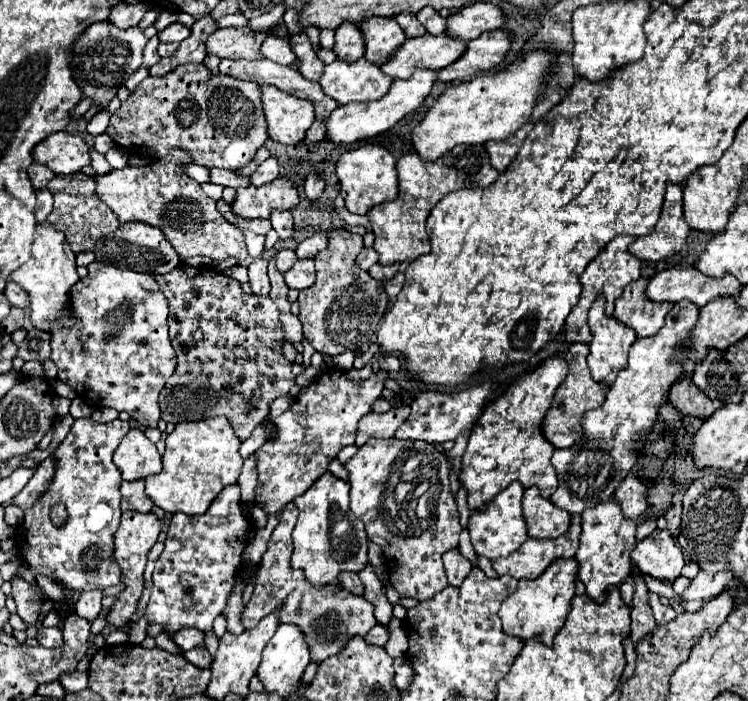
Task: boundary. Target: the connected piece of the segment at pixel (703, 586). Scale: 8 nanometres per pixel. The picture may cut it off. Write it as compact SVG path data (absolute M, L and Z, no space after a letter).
M700 572L692 580L692 584L680 594L680 598L682 600L710 600L718 596L730 580L732 580L730 572L718 572L718 574Z

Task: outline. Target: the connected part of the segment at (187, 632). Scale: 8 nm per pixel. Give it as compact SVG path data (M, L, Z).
M180 628L180 632L172 634L172 640L182 652L186 652L186 650L194 648L194 644L204 642L204 632L198 632L196 628Z

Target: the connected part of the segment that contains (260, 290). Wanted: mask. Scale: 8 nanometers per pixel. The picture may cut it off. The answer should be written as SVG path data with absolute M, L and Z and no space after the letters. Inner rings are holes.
M256 258L248 266L248 284L254 294L268 294L270 292L270 280L266 274L266 266L268 266L268 262L264 258Z

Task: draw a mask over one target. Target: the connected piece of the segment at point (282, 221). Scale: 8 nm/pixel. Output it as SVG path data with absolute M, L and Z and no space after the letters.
M274 210L272 216L270 216L270 222L272 222L272 228L278 232L278 236L280 236L282 240L286 240L286 238L292 236L294 220L292 220L292 214L290 214L290 212Z

